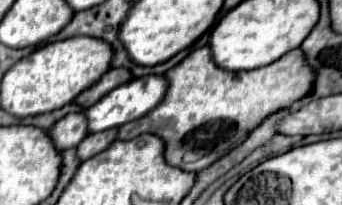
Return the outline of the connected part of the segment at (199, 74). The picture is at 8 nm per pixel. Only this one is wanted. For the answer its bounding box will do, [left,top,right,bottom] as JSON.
[117,47,315,173]

